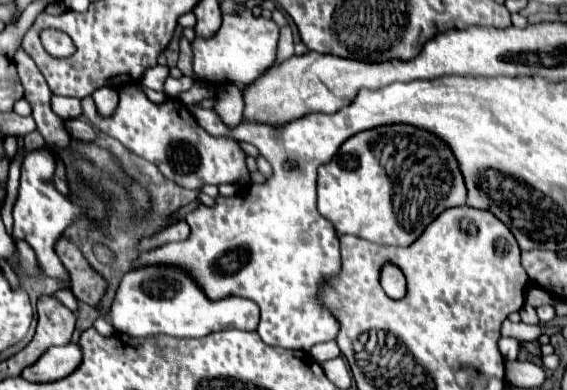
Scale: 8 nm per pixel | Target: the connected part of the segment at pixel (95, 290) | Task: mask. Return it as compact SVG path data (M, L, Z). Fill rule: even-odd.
M60 236L56 240L56 244L54 244L54 252L58 254L60 262L64 264L64 268L72 276L70 278L70 290L74 292L74 296L80 302L86 302L86 304L90 304L94 308L102 308L100 302L102 302L104 294L106 294L108 284L98 272L92 270L88 260L82 256L80 248L72 240Z

